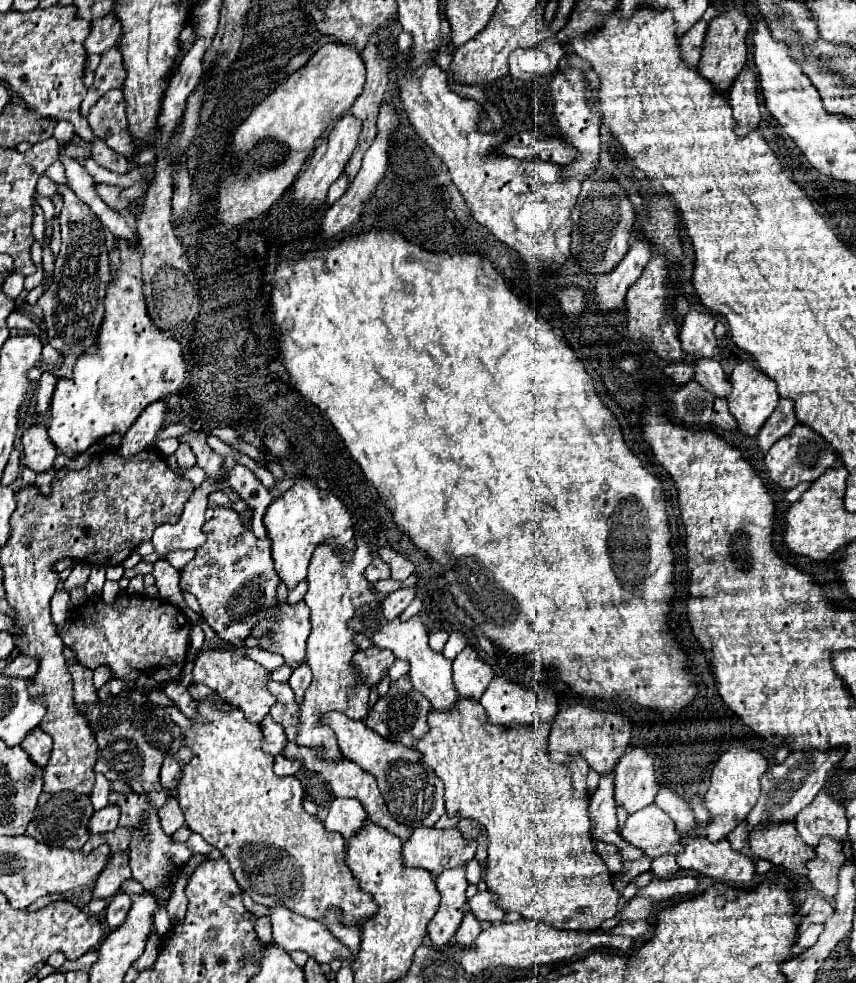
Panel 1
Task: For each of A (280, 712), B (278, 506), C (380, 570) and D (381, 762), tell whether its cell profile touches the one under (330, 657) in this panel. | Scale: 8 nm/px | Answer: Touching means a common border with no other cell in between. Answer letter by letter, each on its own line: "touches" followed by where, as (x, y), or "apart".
A: touches (296, 721)
B: touches (314, 550)
C: touches (365, 569)
D: touches (332, 730)

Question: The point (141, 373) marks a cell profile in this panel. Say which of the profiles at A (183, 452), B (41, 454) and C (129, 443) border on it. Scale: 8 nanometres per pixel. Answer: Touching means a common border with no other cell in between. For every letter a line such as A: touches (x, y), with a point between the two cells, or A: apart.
A: apart
B: touches (52, 442)
C: touches (139, 414)

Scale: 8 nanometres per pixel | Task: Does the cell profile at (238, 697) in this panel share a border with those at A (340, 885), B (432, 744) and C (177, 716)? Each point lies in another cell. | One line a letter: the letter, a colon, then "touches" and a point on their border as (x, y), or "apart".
A: touches (244, 715)
B: apart
C: apart

